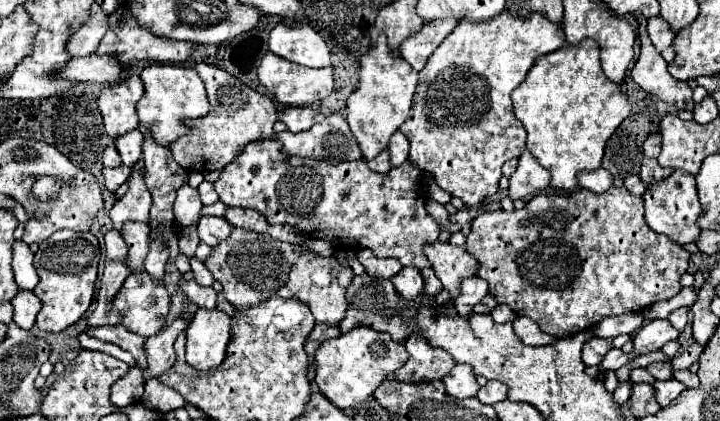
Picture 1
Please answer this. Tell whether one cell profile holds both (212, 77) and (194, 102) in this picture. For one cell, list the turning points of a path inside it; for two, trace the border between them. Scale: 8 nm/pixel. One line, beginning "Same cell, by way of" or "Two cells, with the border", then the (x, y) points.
Two cells, with the border (192, 123), (211, 111), (211, 103), (209, 102), (205, 85), (201, 78), (199, 78), (195, 67)

